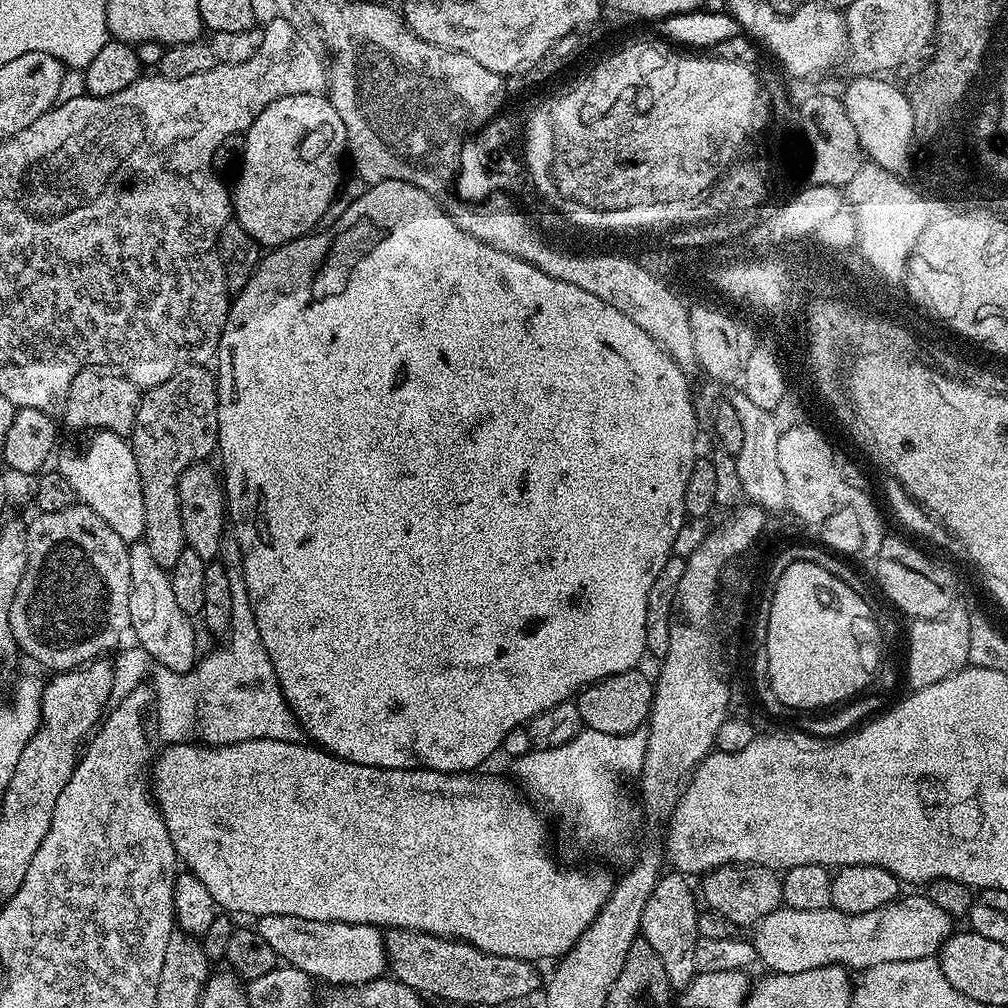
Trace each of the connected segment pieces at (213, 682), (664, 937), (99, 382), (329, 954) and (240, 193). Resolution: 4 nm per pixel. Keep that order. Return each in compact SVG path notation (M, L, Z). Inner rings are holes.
M225 531L220 543L220 555L218 563L226 570L226 578L230 578L230 598L232 598L232 623L230 635L227 637L228 648L220 648L205 658L204 664L196 668L200 676L200 684L192 674L186 674L180 680L180 688L176 692L184 692L180 700L188 700L188 720L197 729L204 728L203 739L212 744L233 744L234 742L246 742L247 740L277 740L278 742L297 742L301 739L302 729L292 713L292 707L286 702L284 690L280 687L280 681L276 679L276 670L272 665L272 659L264 648L262 638L258 634L258 622L254 618L254 610L250 604L250 594L246 590L246 578L244 577L244 559L240 543L236 540L235 532Z
M661 875L650 898L646 898L646 906L640 919L640 936L650 942L650 946L654 946L654 954L662 958L662 967L666 969L666 978L672 983L673 989L681 990L697 974L694 966L694 946L698 939L695 920L697 897L694 892L692 897L687 884L689 881L683 875L671 875Z
M84 368L70 386L70 394L66 398L62 413L62 424L64 420L65 426L76 432L91 433L93 430L99 430L119 434L131 433L140 409L141 395L142 390L137 384L115 370Z
M264 915L257 919L256 929L259 936L274 947L279 959L302 970L310 978L320 978L332 986L365 984L367 980L379 979L386 970L383 935L373 924L318 922L293 915Z
M307 92L278 98L254 118L243 137L244 151L238 164L240 177L236 180L236 192L234 188L230 196L235 223L240 224L257 245L268 250L309 235L319 225L316 223L329 215L332 195L338 188L336 179L340 180L342 176L340 159L345 159L348 139L338 110L334 110L329 97L324 94Z

